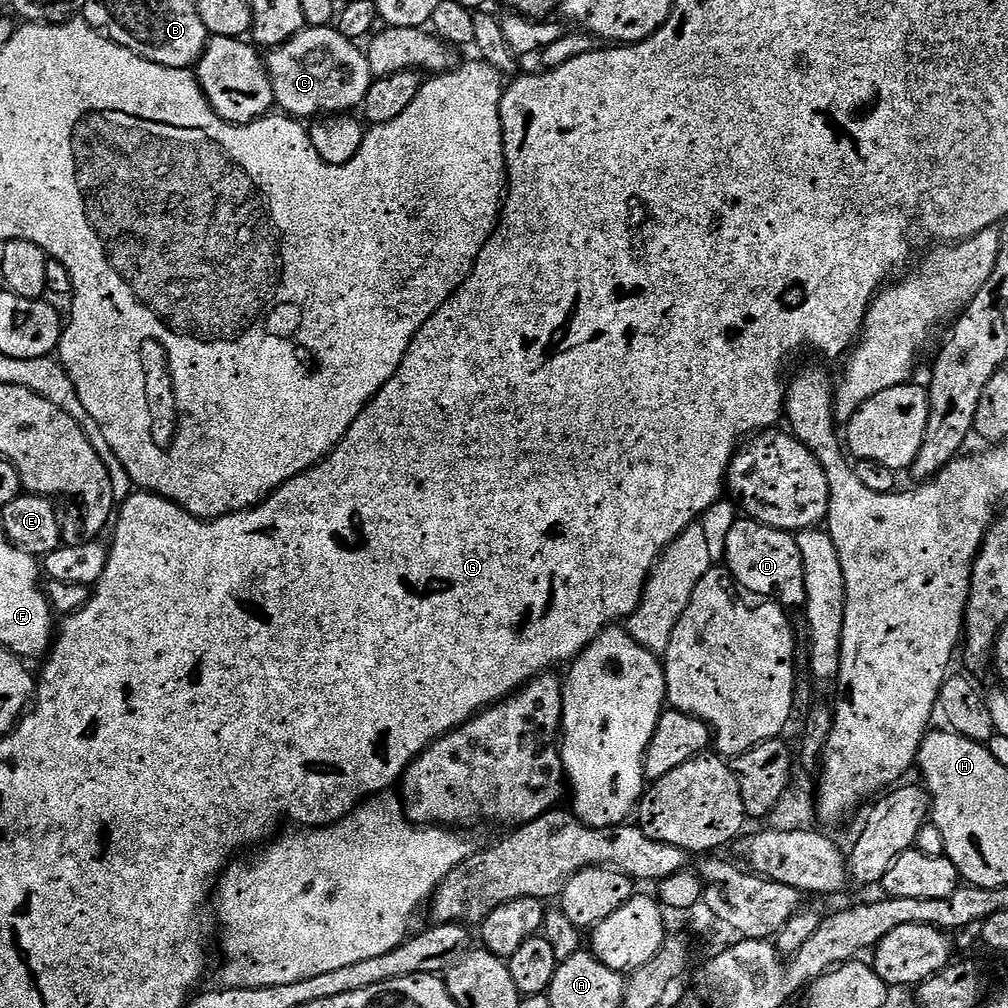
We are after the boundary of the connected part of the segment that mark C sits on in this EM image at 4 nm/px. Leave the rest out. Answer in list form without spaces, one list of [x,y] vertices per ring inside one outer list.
[[[306,26],[297,36],[290,38],[290,42],[286,42],[280,48],[271,49],[267,53],[266,63],[279,111],[293,118],[305,118],[304,116],[319,118],[325,114],[351,113],[354,110],[351,108],[359,109],[363,105],[374,79],[365,49],[357,41],[347,40],[332,26],[326,28]]]

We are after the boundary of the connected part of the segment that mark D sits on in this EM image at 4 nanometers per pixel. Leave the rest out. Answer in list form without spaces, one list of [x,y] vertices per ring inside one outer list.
[[[740,518],[737,524],[729,526],[724,536],[724,560],[728,571],[745,593],[753,592],[753,597],[774,600],[788,610],[799,609],[803,605],[802,554],[798,554],[793,533],[771,528],[757,520]]]

